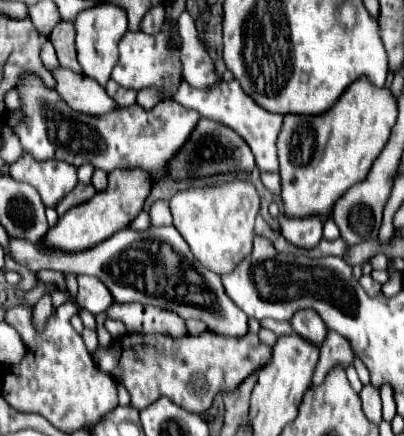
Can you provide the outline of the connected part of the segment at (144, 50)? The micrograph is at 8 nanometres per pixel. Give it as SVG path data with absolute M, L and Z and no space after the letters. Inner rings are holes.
M163 26L159 34L143 34L143 32L127 32L119 42L119 62L113 68L111 78L129 90L157 88L161 92L161 100L173 100L183 74L181 74L181 58L179 58L181 42L177 42L173 30Z

